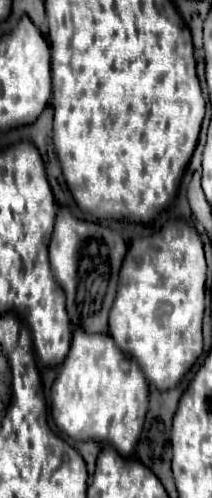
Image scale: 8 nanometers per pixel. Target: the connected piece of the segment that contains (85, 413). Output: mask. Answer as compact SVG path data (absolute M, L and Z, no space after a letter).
M74 331L74 339L70 345L70 351L62 363L62 369L52 385L52 417L56 425L70 435L72 439L94 439L98 443L112 445L122 457L128 457L134 451L134 445L140 437L146 411L148 411L148 383L142 371L134 361L130 361L130 367L122 367L122 359L126 355L116 347L114 339L110 339L108 333L90 335L86 331Z

